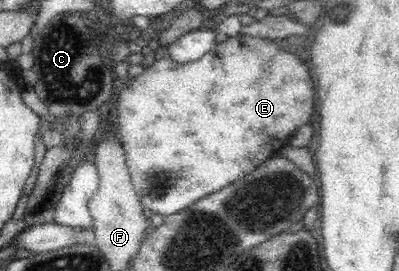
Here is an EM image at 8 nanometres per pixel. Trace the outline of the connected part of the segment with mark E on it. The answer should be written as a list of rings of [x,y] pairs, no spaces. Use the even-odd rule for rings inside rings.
[[[237,35],[229,38],[227,42],[217,43],[211,52],[196,61],[180,66],[169,58],[161,58],[153,66],[149,66],[129,88],[120,90],[120,96],[117,100],[119,102],[117,104],[119,125],[115,133],[119,137],[126,154],[126,166],[130,172],[130,180],[134,190],[142,206],[149,208],[152,214],[161,214],[165,217],[177,214],[200,198],[221,190],[231,182],[240,180],[245,174],[251,174],[253,170],[261,167],[261,164],[264,164],[266,160],[269,160],[277,151],[287,145],[289,136],[299,126],[309,123],[311,114],[313,114],[315,86],[313,86],[313,80],[311,80],[307,68],[301,64],[301,60],[295,54],[289,54],[289,52],[281,50],[279,46],[275,46],[273,40],[261,40],[261,38],[253,38],[250,35]]]

